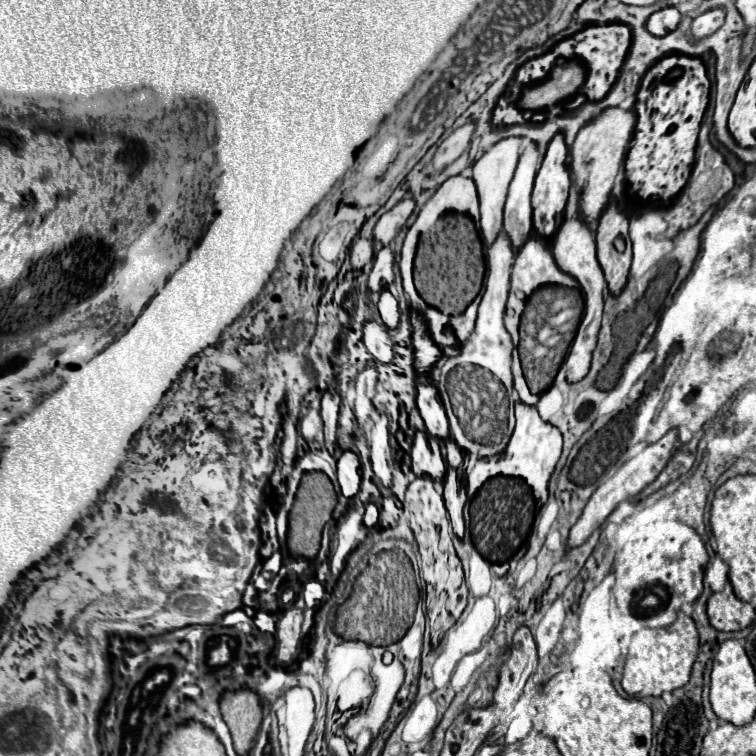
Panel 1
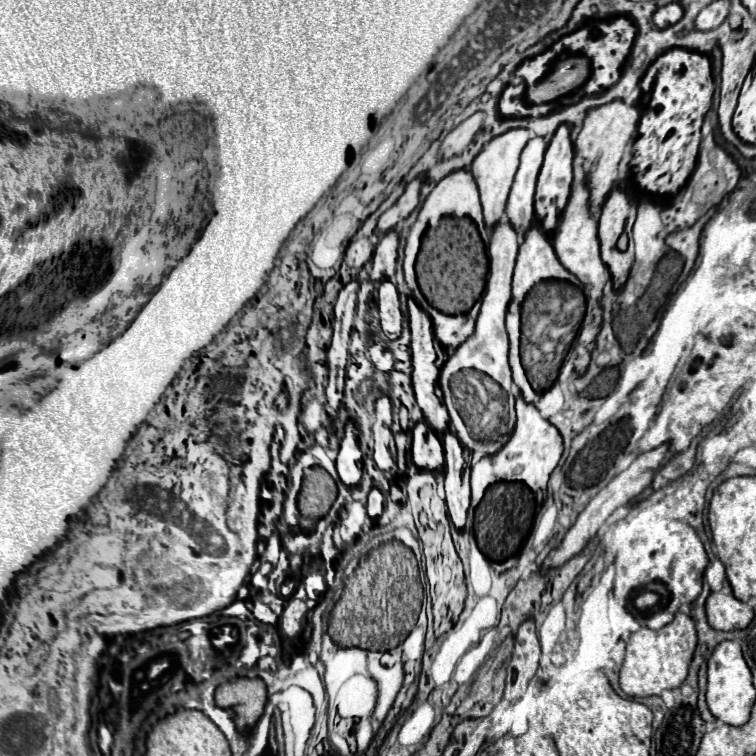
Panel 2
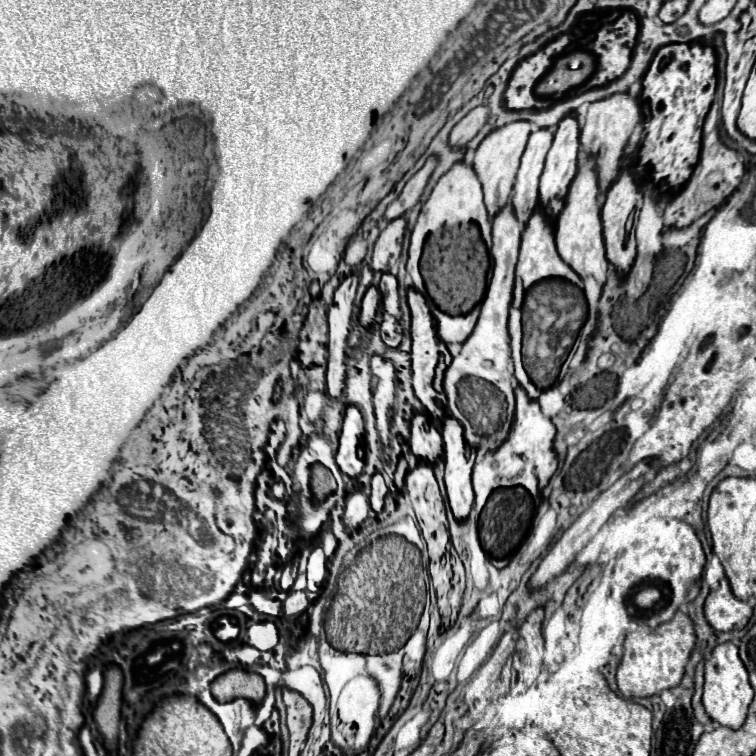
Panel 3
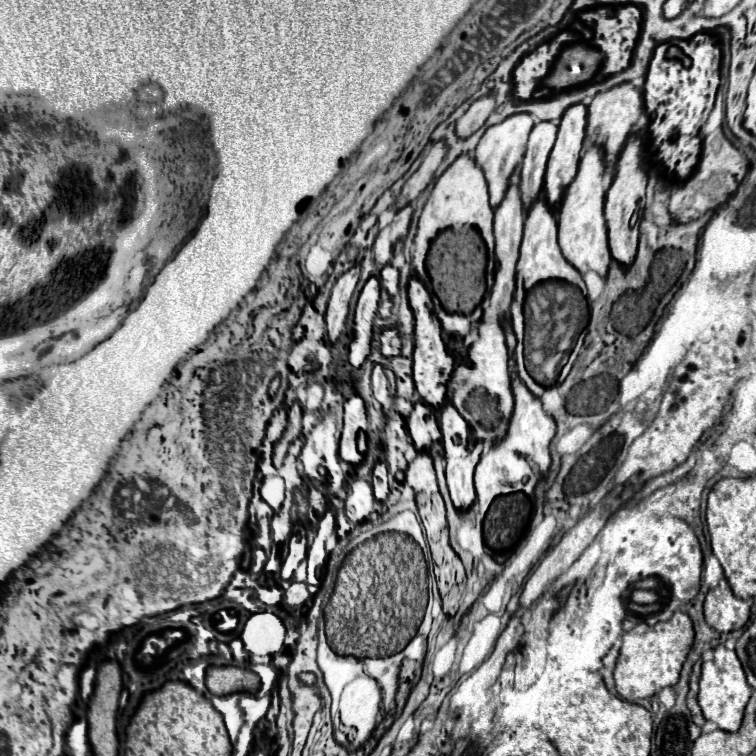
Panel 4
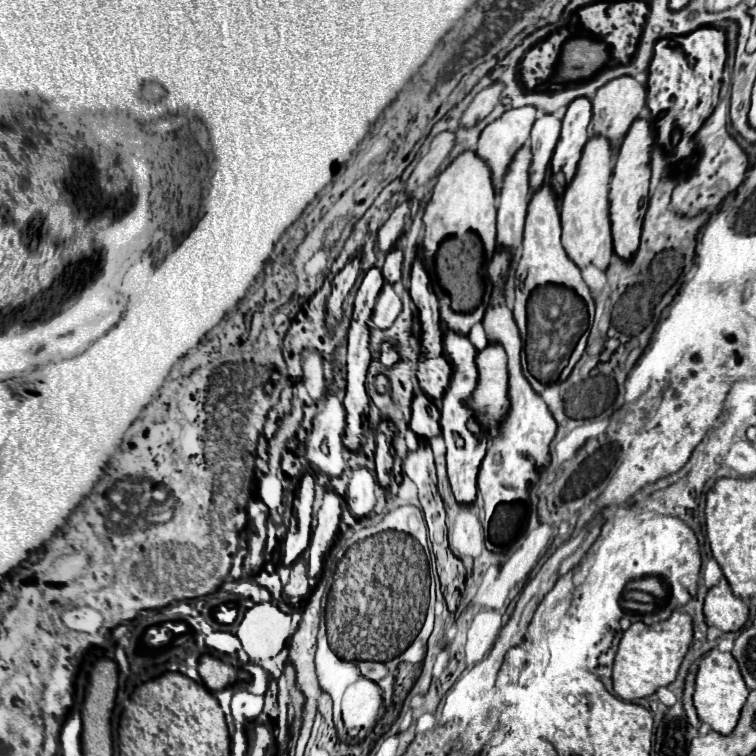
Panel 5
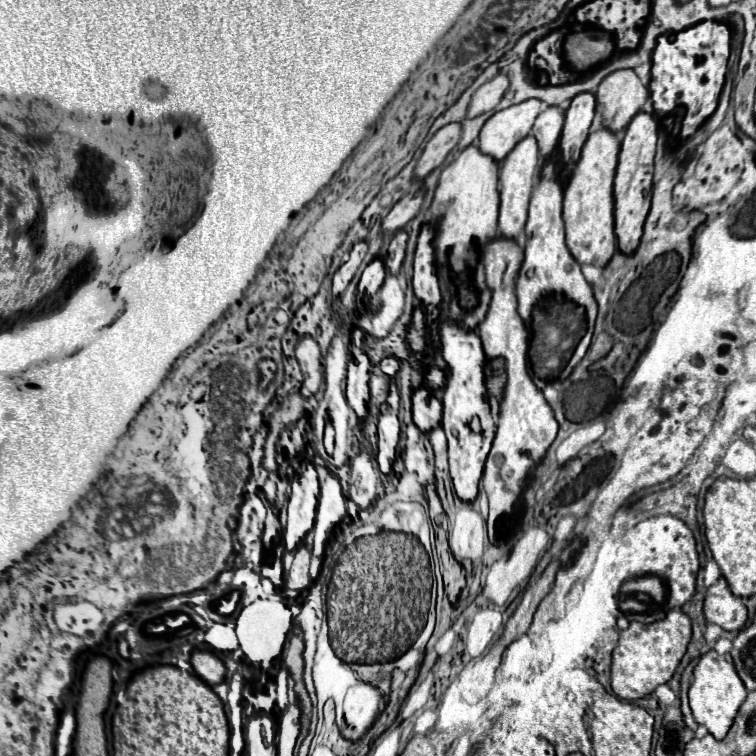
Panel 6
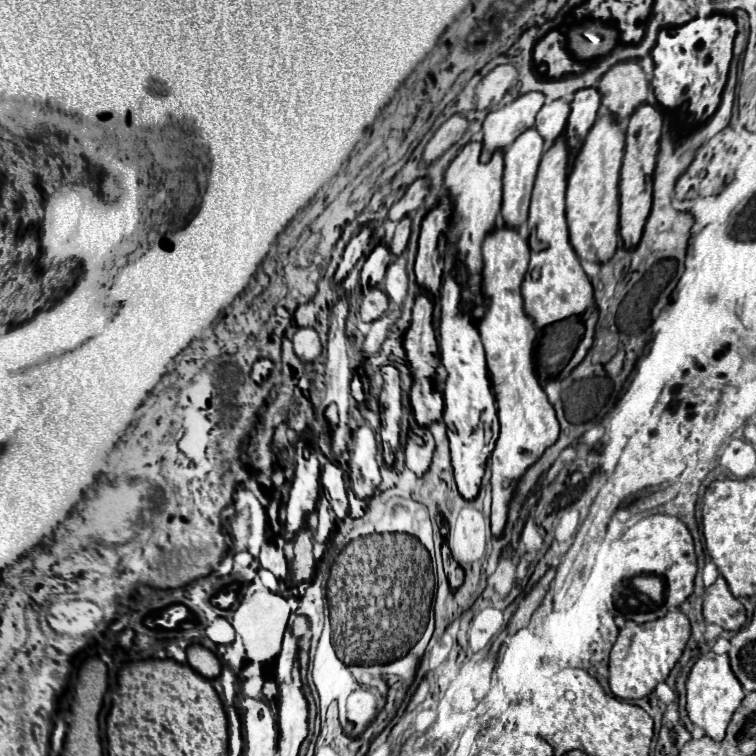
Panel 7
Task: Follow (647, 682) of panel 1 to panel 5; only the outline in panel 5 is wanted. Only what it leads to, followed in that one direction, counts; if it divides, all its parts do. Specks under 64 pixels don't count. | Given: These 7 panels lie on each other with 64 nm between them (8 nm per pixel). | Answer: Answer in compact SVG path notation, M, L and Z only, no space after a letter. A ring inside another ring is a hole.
M672 612L672 616L654 626L634 622L620 640L614 660L614 692L622 700L638 700L652 696L658 688L668 686L676 680L678 668L692 642L692 618L686 612Z

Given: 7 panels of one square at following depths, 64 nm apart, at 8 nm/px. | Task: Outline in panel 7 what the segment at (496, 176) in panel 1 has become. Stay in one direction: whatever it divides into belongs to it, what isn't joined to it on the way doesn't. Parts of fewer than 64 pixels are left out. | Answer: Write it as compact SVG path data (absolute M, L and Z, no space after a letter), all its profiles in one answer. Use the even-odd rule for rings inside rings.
M530 92L504 108L492 110L482 126L482 148L488 152L506 150L524 130L534 126L534 118L542 106L544 96L540 92Z

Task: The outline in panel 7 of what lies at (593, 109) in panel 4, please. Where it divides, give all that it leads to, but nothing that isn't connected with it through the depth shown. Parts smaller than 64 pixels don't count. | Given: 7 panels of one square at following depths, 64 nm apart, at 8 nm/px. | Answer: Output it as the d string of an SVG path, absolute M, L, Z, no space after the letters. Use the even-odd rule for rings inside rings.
M636 60L612 66L598 84L600 104L616 116L616 120L630 118L632 112L646 102L648 80Z

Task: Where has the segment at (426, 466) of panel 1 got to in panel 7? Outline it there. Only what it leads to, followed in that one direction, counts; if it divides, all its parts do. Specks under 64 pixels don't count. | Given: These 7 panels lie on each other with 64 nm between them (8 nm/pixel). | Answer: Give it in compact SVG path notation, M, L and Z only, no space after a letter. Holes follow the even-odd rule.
M418 294L414 310L412 310L412 322L410 328L404 336L404 350L412 368L414 384L410 390L410 402L414 410L414 418L420 426L430 426L432 422L438 422L442 416L444 400L442 394L436 390L436 366L438 366L438 344L436 344L436 334L432 328L432 310L434 310L434 300L426 294Z

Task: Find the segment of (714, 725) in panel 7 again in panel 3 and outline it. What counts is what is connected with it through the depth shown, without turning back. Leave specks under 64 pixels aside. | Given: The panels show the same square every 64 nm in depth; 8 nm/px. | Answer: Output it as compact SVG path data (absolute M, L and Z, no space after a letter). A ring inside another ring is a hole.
M724 642L718 644L710 656L710 660L706 660L706 670L704 670L704 708L708 712L708 716L728 728L740 728L746 720L748 714L748 706L754 698L754 688L748 682L748 670L744 668L740 656L738 656L738 646L734 646L732 642Z

